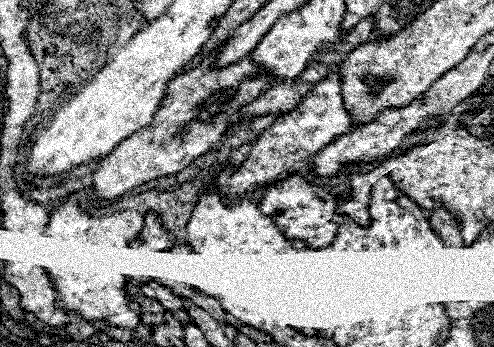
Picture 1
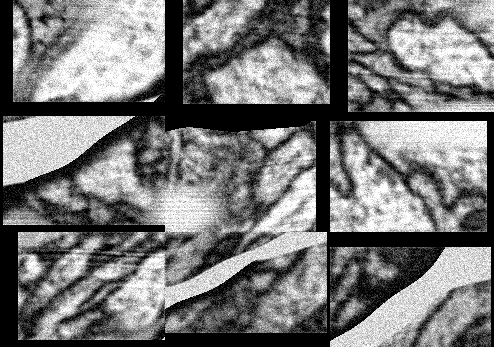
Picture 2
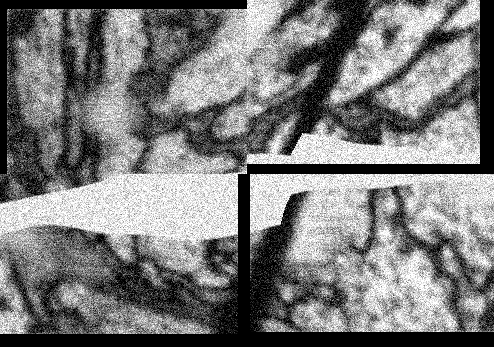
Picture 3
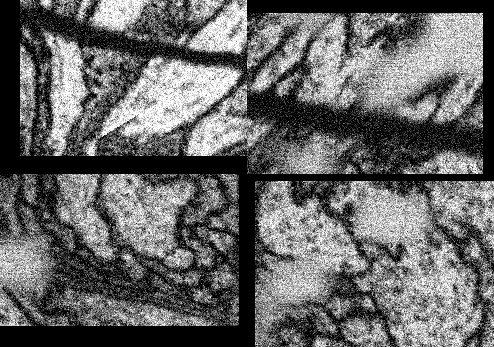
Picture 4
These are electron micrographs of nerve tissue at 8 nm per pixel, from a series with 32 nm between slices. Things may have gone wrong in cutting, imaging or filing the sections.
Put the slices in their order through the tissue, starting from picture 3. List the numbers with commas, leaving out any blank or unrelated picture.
3, 4, 1, 2

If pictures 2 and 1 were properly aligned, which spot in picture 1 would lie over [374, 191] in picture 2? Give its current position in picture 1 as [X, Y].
[394, 228]

